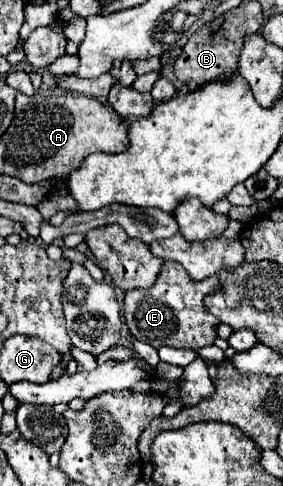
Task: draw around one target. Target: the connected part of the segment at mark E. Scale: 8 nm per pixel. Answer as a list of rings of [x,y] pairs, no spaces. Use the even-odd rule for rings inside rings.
[[[164,262],[158,280],[154,286],[146,290],[130,290],[124,298],[124,320],[128,324],[128,330],[138,340],[154,346],[156,350],[162,346],[172,348],[200,348],[210,346],[216,338],[216,326],[220,320],[216,320],[210,312],[204,310],[204,296],[214,292],[214,288],[220,286],[218,276],[210,276],[202,282],[190,280],[184,268],[176,262]]]

